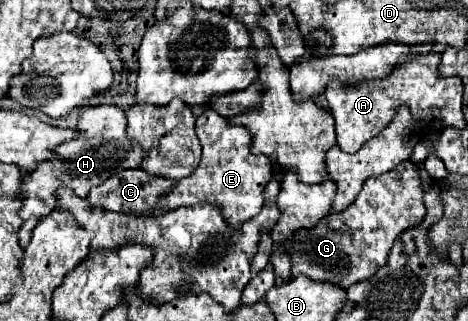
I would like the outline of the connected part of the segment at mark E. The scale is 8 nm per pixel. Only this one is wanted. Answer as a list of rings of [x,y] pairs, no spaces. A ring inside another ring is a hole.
[[[206,109],[196,119],[196,135],[202,143],[202,161],[192,171],[192,175],[180,179],[172,193],[156,205],[154,213],[162,209],[174,209],[182,205],[214,203],[222,207],[224,219],[232,227],[240,227],[244,221],[260,213],[264,205],[264,187],[272,179],[270,159],[264,155],[254,155],[250,151],[250,133],[242,125],[230,125],[214,109]]]

